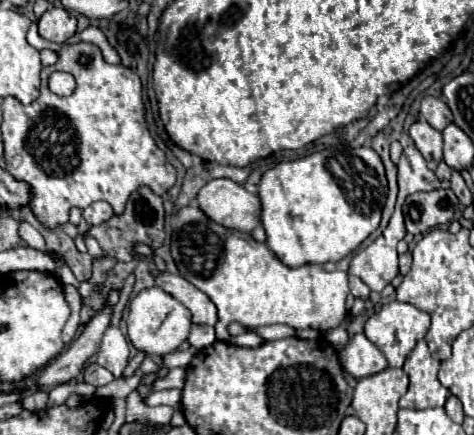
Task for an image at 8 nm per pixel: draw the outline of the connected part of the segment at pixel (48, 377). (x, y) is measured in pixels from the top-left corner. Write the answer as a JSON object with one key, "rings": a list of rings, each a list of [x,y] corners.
{"rings":[[[111,291],[107,299],[109,307],[93,315],[93,319],[85,325],[85,331],[81,333],[81,337],[73,341],[65,351],[61,351],[59,357],[55,357],[43,371],[39,371],[37,383],[35,383],[37,389],[51,389],[55,385],[69,383],[81,373],[83,365],[97,353],[101,337],[107,331],[111,321],[111,307],[117,303],[117,299],[119,299],[119,293]]]}

